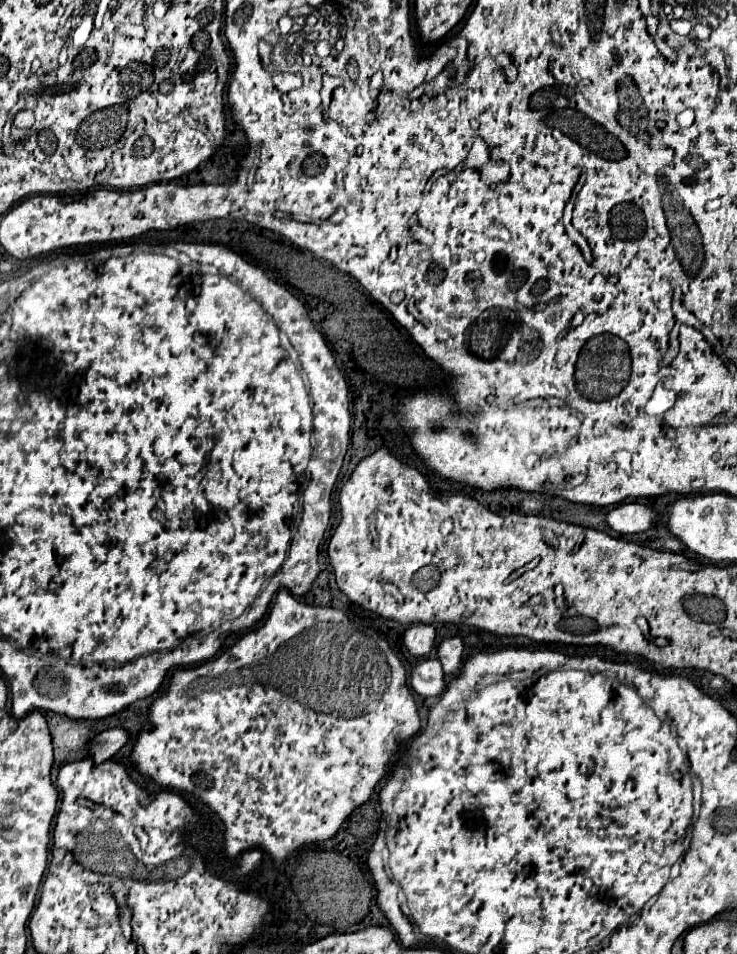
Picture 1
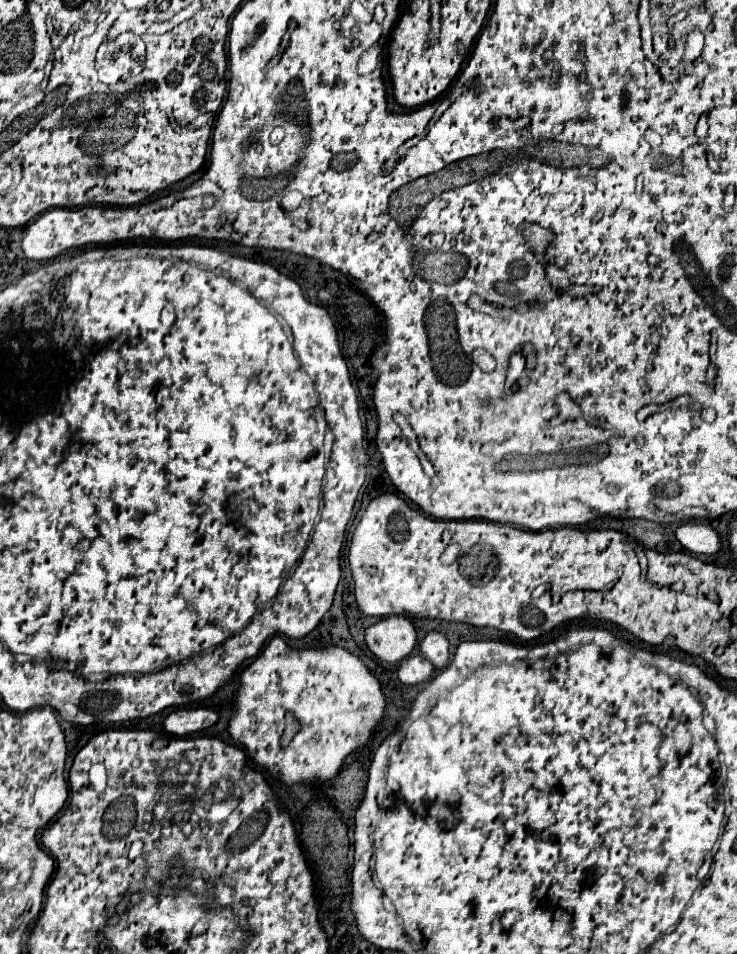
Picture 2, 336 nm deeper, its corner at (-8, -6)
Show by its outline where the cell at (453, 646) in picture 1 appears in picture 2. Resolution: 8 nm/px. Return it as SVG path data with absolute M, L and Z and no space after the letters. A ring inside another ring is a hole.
M429 632L421 642L421 652L427 660L433 662L437 670L445 668L449 662L449 640L441 632Z

